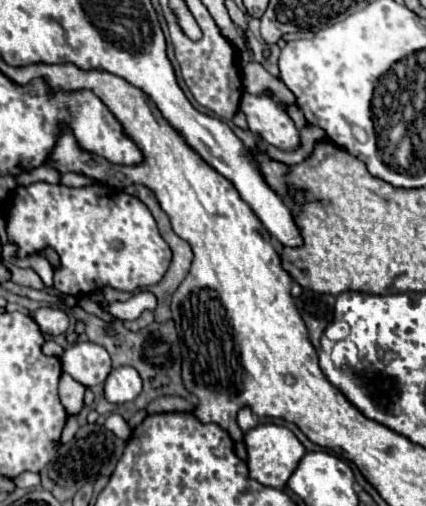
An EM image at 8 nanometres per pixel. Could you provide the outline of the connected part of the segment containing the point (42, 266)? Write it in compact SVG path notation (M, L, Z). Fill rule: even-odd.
M29 256L29 258L25 258L25 262L29 264L29 268L33 268L39 276L41 276L41 280L43 280L43 284L47 286L47 288L53 288L53 268L47 264L47 260L45 258L35 258L35 256Z

